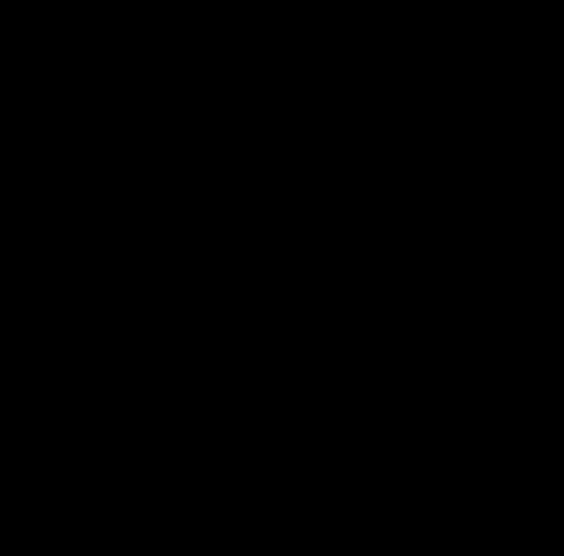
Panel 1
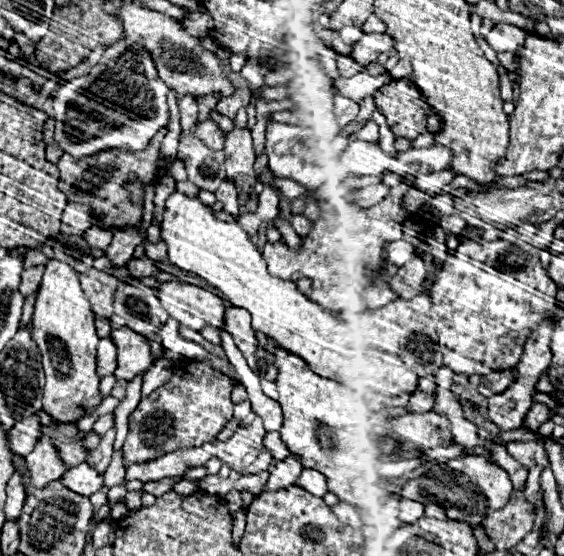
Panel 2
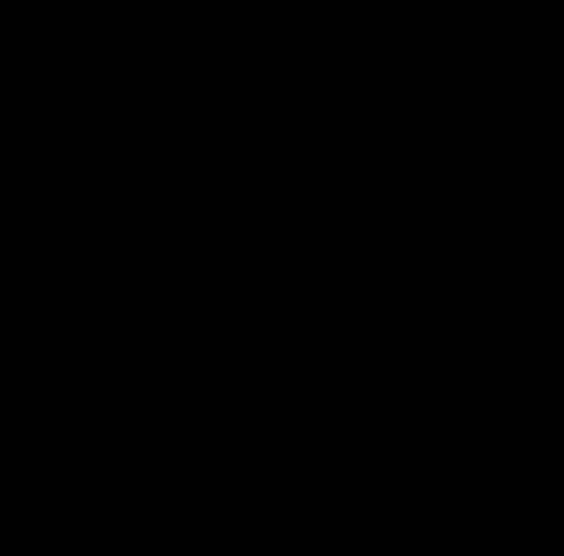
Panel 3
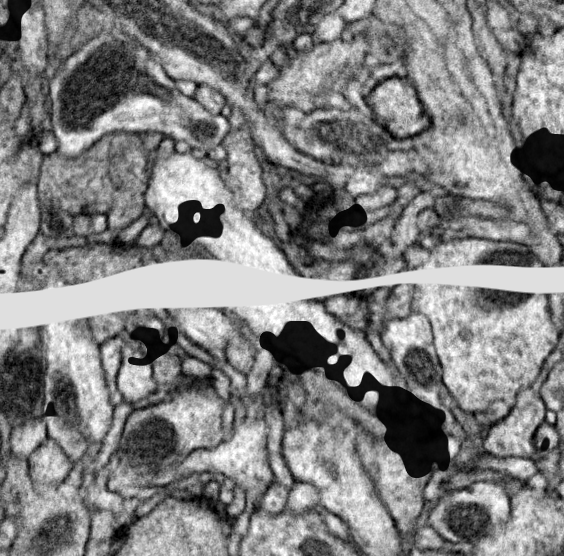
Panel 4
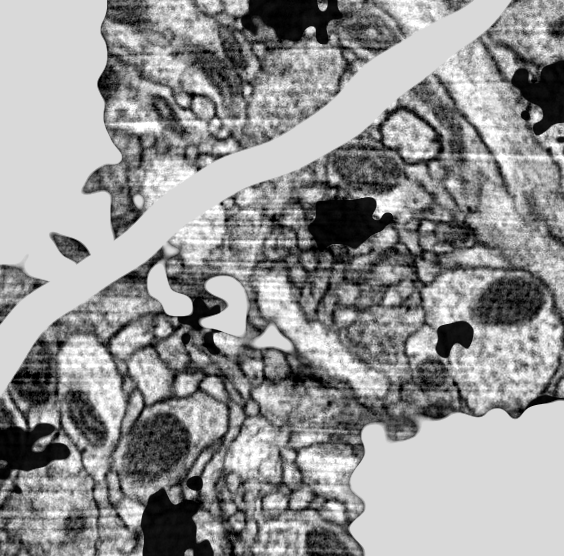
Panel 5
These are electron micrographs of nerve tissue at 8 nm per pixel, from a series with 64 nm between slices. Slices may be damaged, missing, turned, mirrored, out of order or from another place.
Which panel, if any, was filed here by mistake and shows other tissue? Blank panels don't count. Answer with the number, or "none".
none

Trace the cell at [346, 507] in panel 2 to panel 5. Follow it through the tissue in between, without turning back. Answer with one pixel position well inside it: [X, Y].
[335, 515]

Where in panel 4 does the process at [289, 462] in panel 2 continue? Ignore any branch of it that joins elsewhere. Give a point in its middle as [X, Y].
[275, 500]

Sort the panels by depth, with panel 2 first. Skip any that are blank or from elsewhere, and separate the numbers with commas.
2, 4, 5

